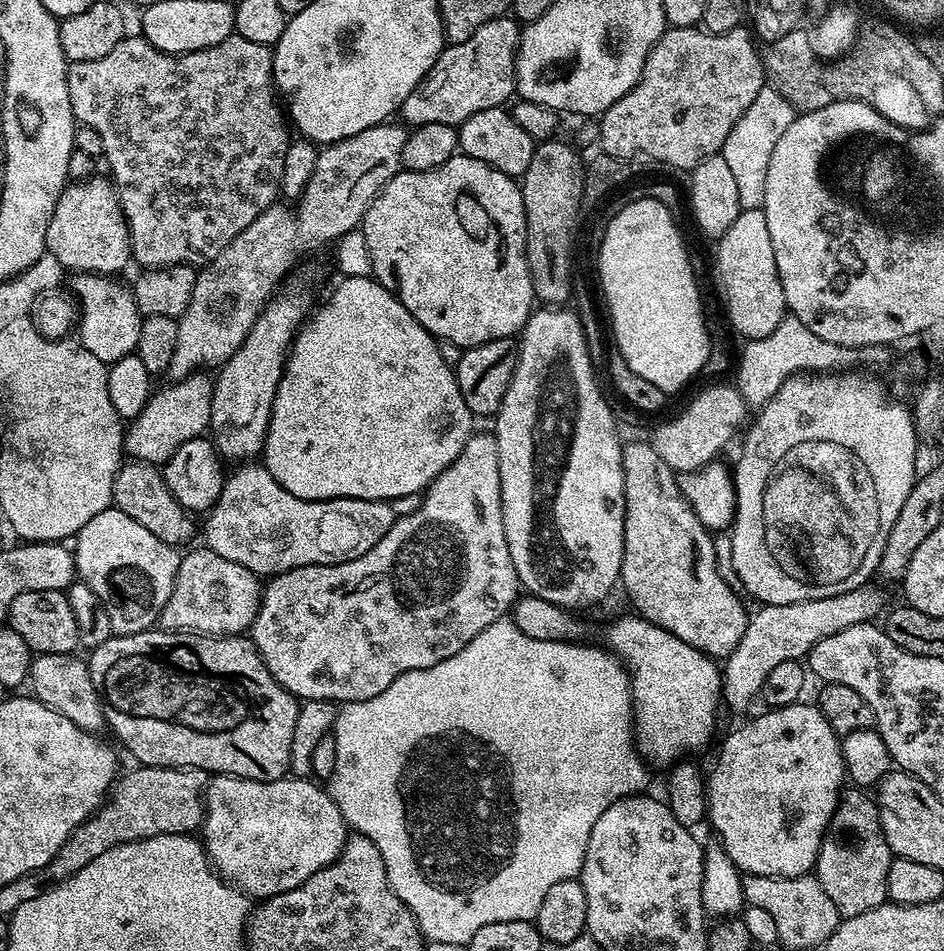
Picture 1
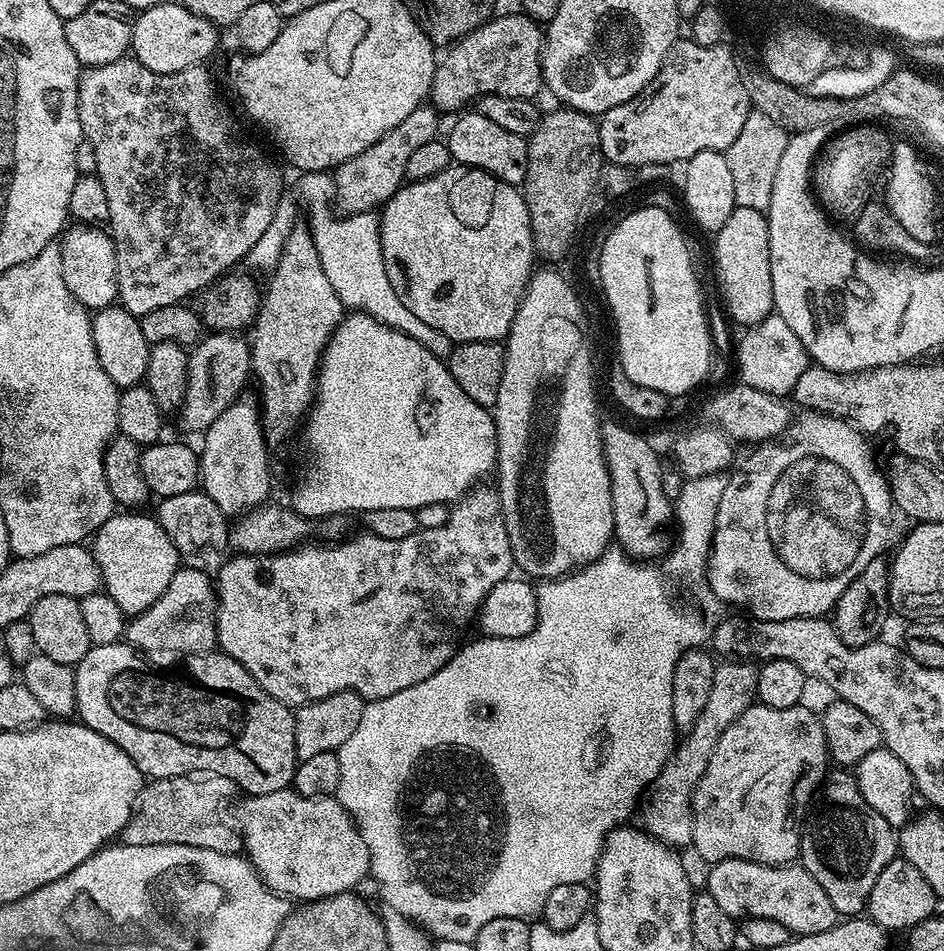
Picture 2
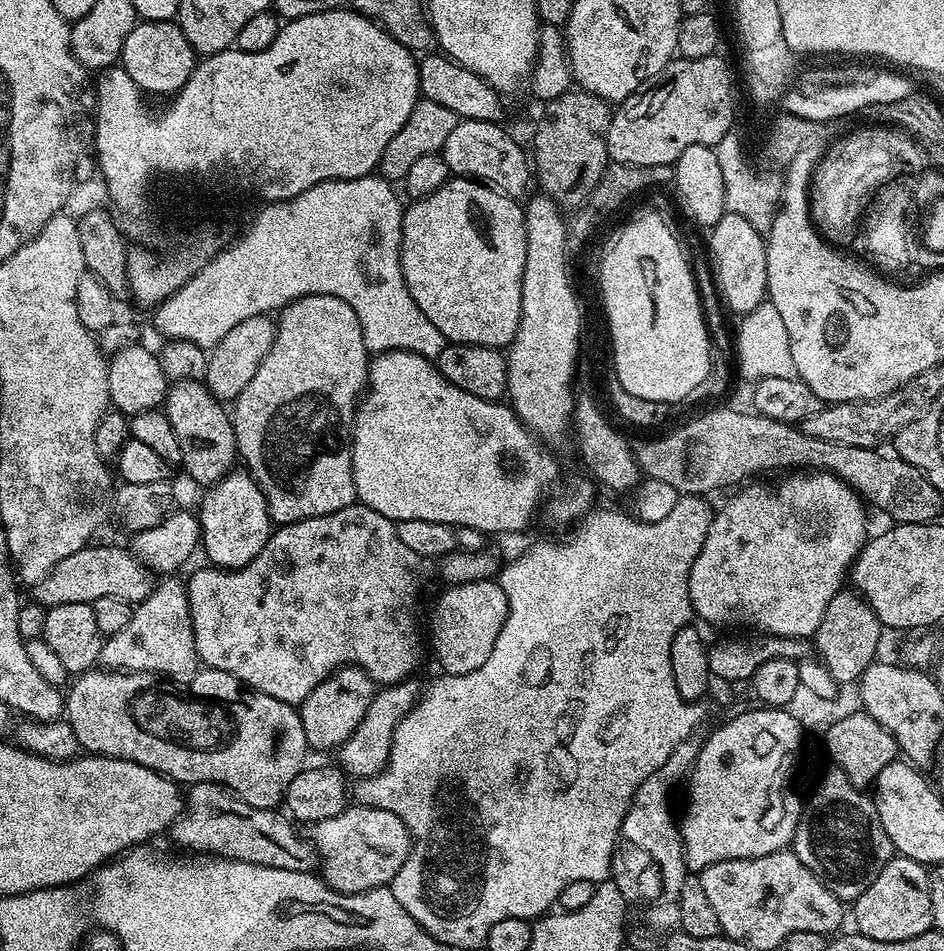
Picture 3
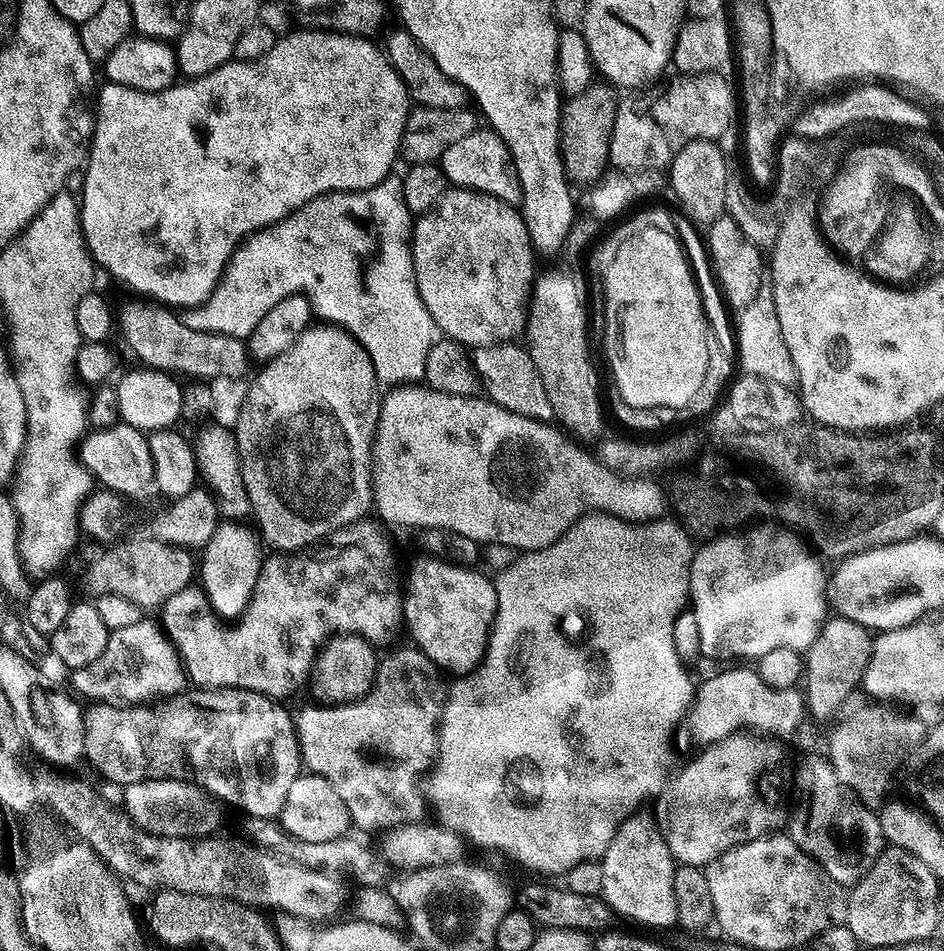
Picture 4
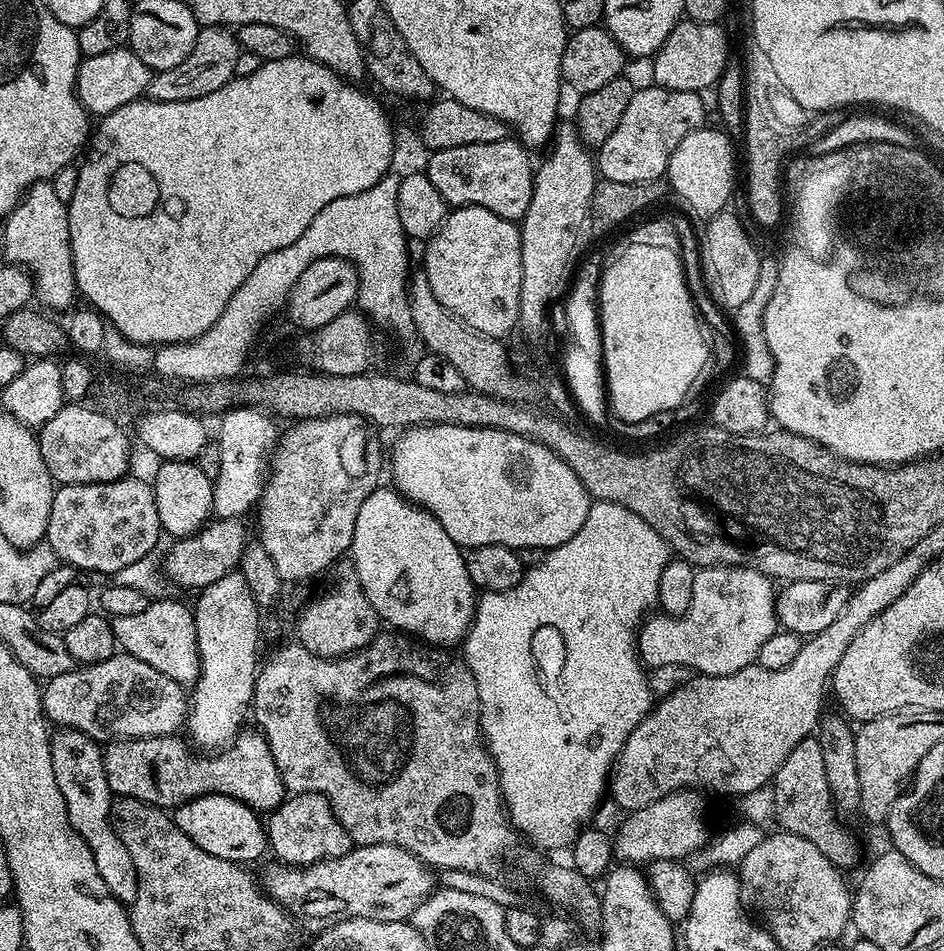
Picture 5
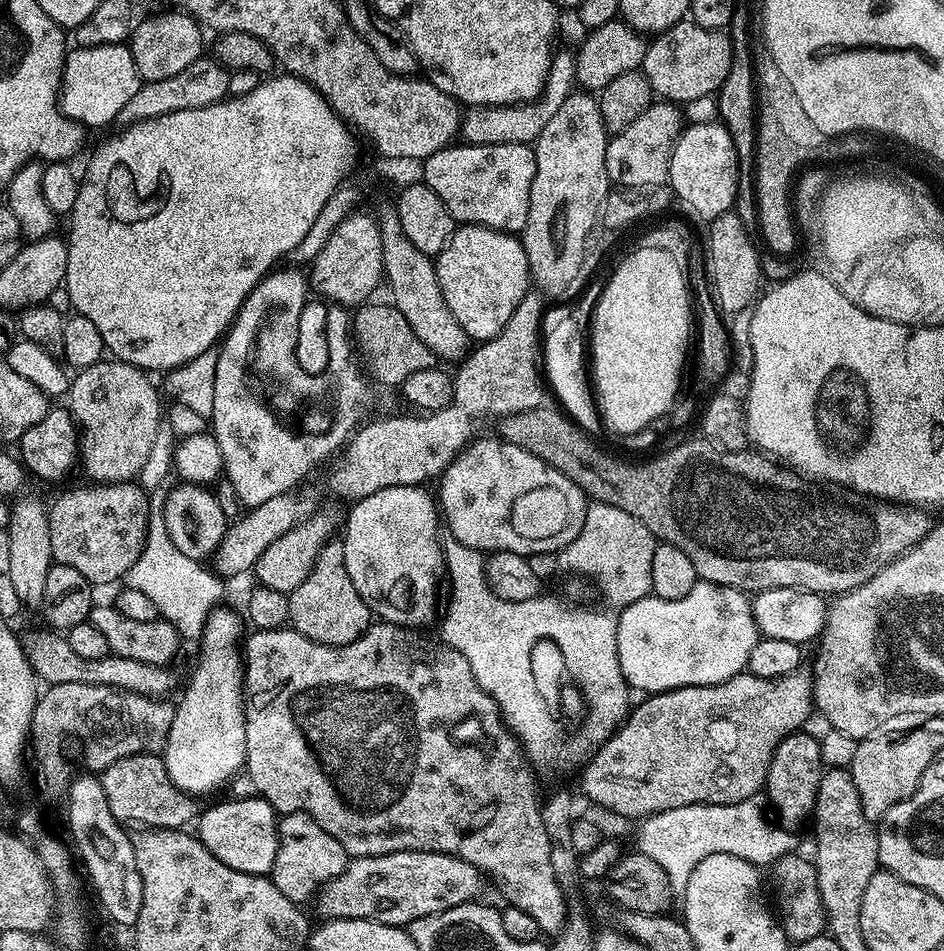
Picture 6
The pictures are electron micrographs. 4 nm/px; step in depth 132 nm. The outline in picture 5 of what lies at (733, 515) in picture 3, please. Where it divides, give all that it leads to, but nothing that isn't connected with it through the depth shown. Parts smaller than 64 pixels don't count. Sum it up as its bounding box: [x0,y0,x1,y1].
[638,564,777,676]

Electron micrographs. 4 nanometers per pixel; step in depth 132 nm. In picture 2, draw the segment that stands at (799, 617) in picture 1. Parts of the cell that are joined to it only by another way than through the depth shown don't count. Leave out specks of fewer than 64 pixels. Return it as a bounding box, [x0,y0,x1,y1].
[642,662,757,849]

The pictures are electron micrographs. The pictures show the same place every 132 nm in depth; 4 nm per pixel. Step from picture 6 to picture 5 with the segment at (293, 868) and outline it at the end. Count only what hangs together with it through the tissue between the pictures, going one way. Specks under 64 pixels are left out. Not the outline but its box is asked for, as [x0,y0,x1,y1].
[266,792,354,866]

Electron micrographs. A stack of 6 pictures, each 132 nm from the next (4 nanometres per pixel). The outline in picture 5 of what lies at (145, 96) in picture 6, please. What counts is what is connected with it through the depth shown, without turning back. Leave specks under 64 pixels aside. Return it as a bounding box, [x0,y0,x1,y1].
[147,27,241,102]

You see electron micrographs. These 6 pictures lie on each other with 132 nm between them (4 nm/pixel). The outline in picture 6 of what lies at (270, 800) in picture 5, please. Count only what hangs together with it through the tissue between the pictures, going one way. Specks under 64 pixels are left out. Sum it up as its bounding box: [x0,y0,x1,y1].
[99,754,198,829]

